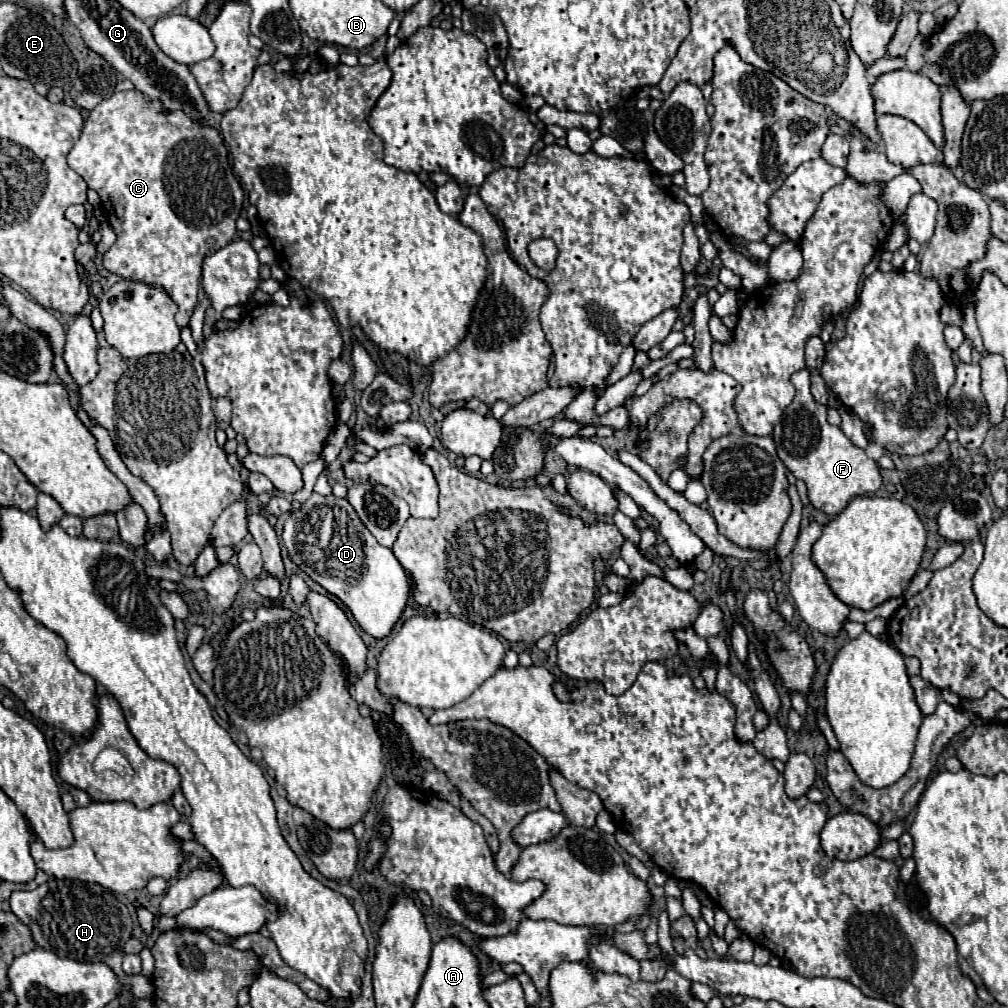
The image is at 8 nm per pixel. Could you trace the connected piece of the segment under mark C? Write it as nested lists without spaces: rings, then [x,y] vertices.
[[[115,92],[89,112],[81,138],[71,148],[67,162],[87,186],[99,194],[101,212],[117,234],[117,242],[103,254],[103,266],[123,280],[137,280],[163,288],[179,306],[175,322],[187,326],[197,306],[203,260],[231,242],[235,220],[241,214],[245,198],[217,130],[191,122],[183,112],[163,114],[161,104],[145,102],[141,92]]]

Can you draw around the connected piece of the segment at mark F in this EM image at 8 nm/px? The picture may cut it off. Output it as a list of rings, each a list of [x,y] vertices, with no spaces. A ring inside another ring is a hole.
[[[809,372],[807,382],[793,382],[793,386],[797,390],[795,400],[785,408],[781,422],[775,426],[773,442],[787,470],[807,484],[809,502],[817,510],[835,516],[851,498],[877,492],[881,486],[881,474],[875,460],[867,458],[867,454],[857,448],[841,428],[827,422],[827,408],[815,404],[815,398],[809,392]]]

